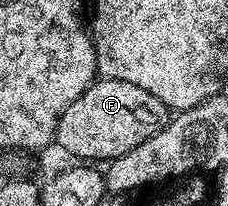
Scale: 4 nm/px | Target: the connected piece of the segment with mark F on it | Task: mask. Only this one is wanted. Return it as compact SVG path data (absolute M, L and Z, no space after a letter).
M98 77L81 93L79 100L72 102L61 113L55 142L67 153L74 154L77 157L74 159L105 164L123 156L123 152L131 152L131 148L143 144L143 140L155 136L155 132L162 130L170 117L169 107L163 104L163 100L151 96L151 92L135 84L127 84L127 80Z

